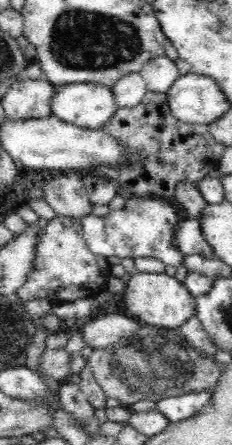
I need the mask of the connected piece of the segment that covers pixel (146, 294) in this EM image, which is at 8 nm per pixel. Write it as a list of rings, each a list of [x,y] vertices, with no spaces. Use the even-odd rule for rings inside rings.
[[[136,273],[126,277],[126,315],[140,321],[148,327],[164,327],[164,329],[180,329],[190,317],[198,315],[198,303],[184,283],[178,283],[176,277],[168,277],[166,273]]]

